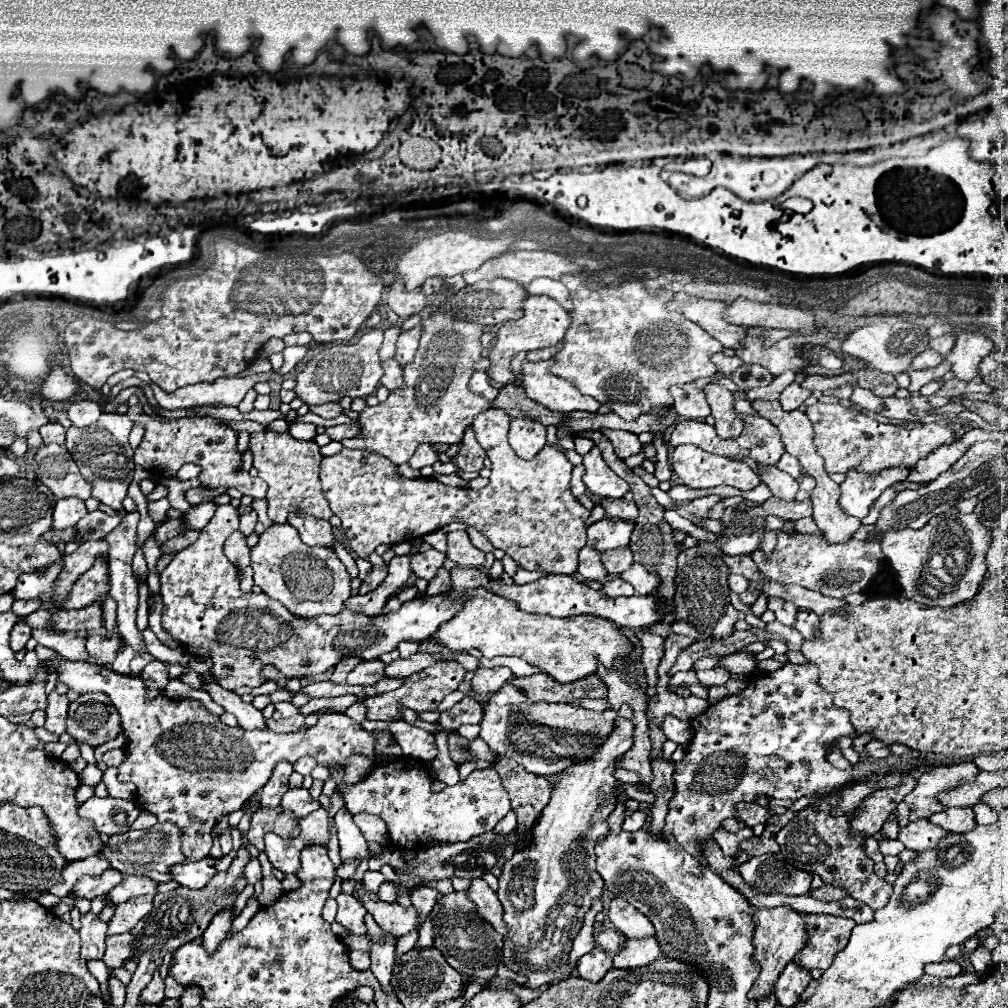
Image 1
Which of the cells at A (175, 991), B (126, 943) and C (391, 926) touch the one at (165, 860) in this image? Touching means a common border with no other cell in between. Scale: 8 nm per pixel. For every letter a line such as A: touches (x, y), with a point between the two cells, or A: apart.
A: apart
B: apart
C: apart

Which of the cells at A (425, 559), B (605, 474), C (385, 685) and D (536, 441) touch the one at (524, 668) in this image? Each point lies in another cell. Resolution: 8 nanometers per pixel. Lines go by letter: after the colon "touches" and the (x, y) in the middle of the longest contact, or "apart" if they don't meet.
A: apart
B: apart
C: apart
D: apart

